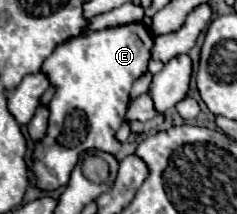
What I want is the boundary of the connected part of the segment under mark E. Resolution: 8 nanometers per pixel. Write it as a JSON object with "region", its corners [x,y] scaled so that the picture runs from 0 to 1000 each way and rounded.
{"region":[[[553,103],[274,187],[181,290],[173,336],[232,411],[232,449],[207,477],[198,636],[156,673],[139,720],[139,794],[173,888],[232,888],[283,860],[350,710],[426,701],[485,720],[511,692],[485,654],[485,617],[519,579],[553,393],[620,336],[637,224],[637,140],[595,103]]]}

